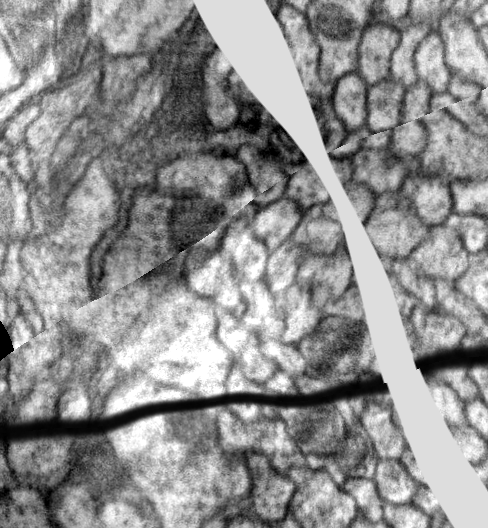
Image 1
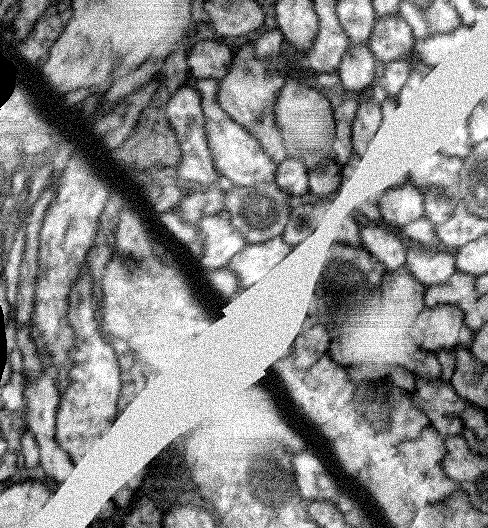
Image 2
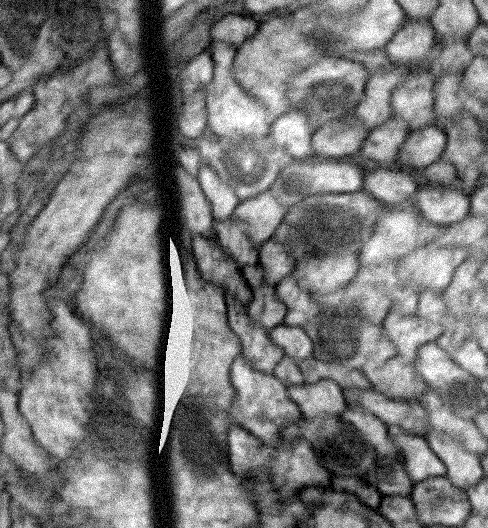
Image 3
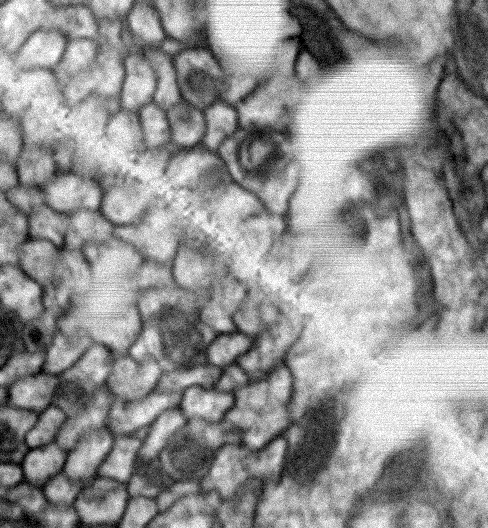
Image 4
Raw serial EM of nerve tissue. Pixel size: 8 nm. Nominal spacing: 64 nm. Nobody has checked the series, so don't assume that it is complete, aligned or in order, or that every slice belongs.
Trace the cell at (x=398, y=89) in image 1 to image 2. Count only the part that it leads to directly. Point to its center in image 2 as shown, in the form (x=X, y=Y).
(x=324, y=179)

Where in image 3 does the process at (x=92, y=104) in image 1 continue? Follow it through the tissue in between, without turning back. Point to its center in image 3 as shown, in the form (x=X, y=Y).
(x=62, y=92)

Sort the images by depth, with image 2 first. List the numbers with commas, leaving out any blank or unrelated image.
2, 3, 4, 1

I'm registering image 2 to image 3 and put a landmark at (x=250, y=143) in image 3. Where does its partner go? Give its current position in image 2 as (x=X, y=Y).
(x=263, y=185)

